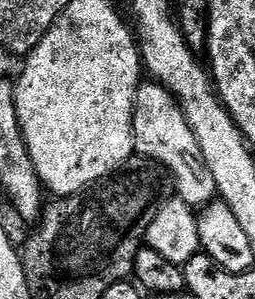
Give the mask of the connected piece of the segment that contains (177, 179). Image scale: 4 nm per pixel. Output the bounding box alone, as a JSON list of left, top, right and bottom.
[132,80,217,208]

